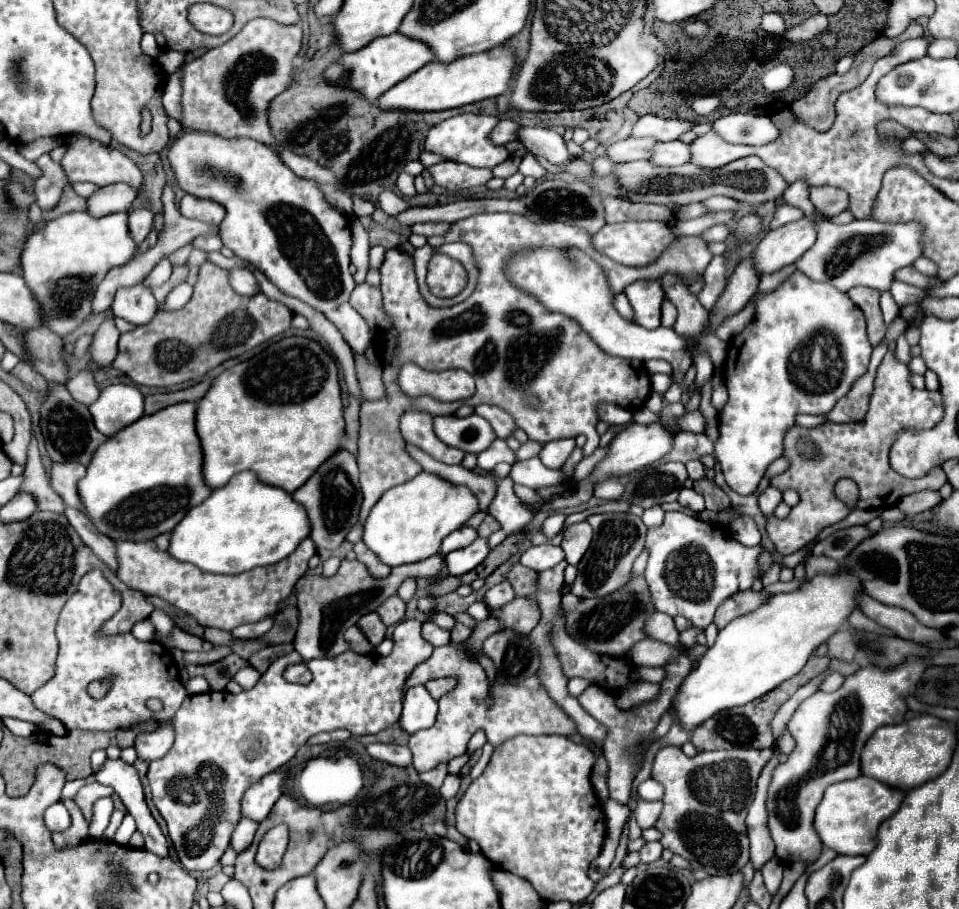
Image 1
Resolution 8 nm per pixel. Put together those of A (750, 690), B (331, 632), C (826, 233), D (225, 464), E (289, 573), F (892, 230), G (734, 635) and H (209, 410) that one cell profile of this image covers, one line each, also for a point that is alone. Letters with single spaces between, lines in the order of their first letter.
A G
B
C F
D H
E

